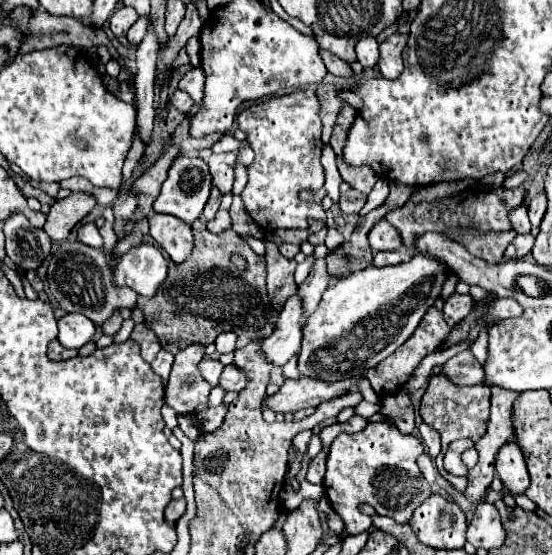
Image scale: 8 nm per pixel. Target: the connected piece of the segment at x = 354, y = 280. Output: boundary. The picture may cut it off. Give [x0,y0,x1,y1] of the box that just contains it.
[299,255,449,381]

